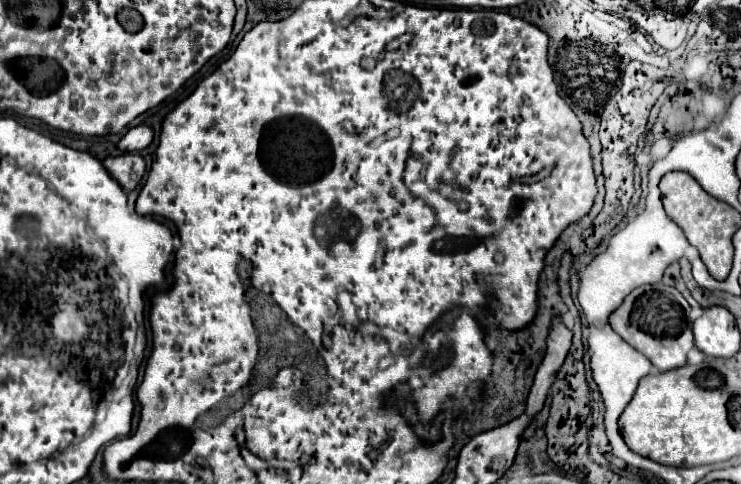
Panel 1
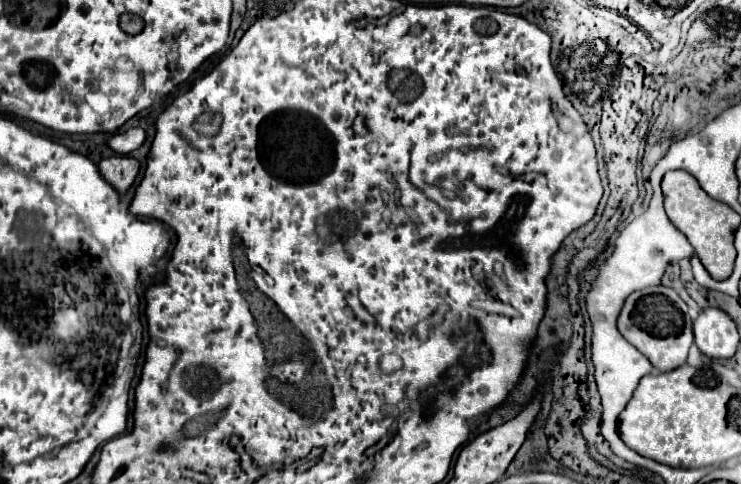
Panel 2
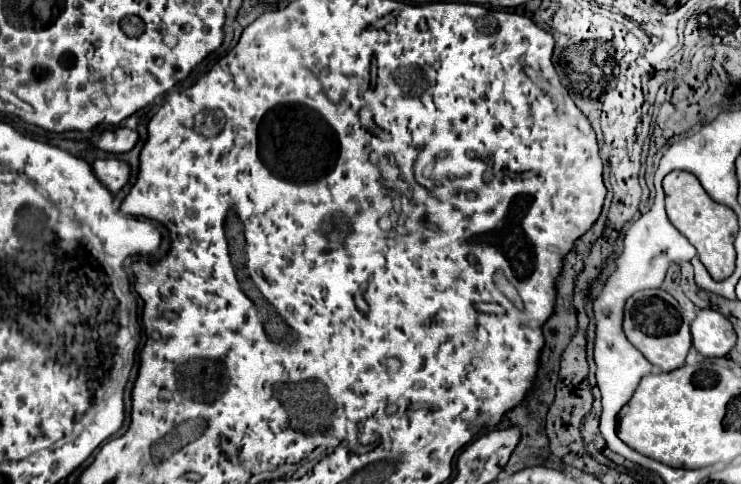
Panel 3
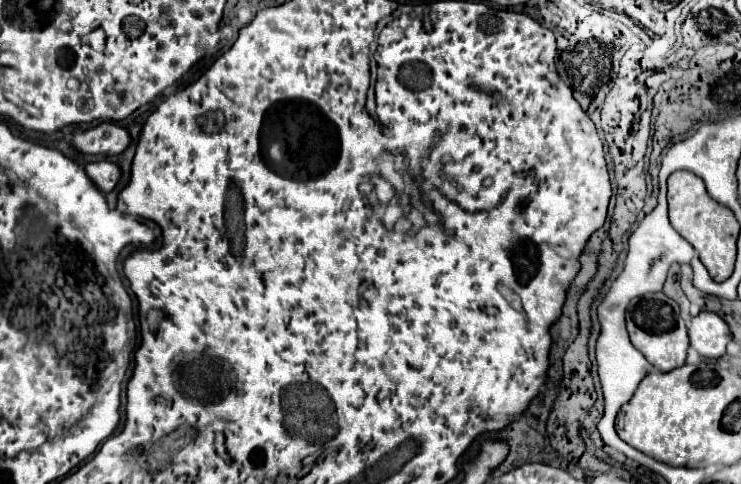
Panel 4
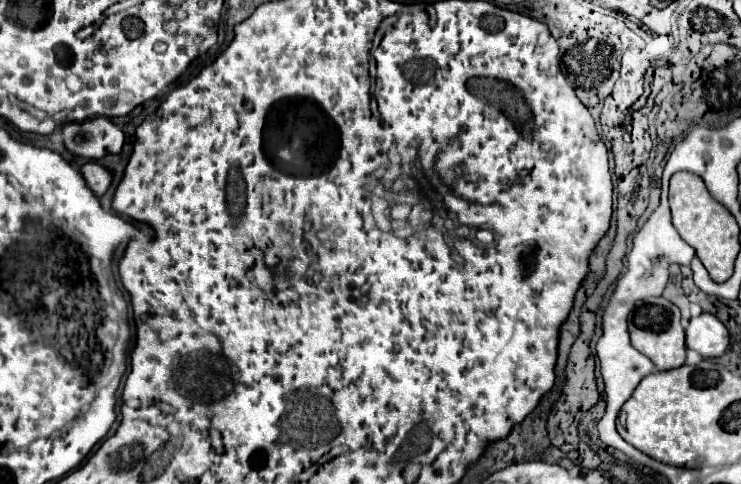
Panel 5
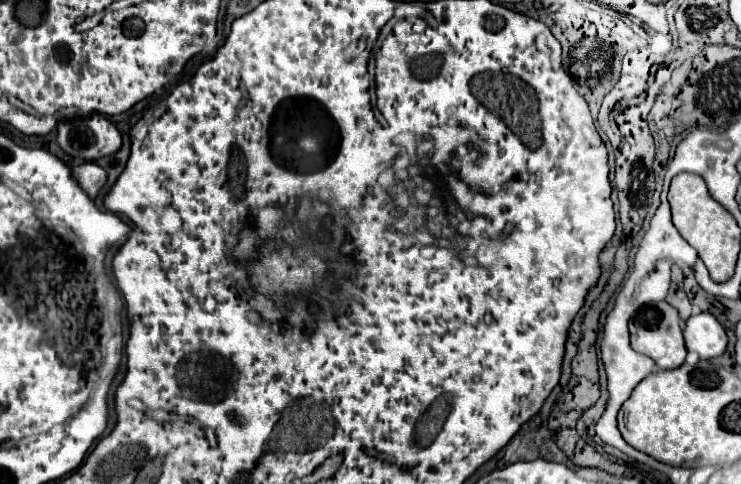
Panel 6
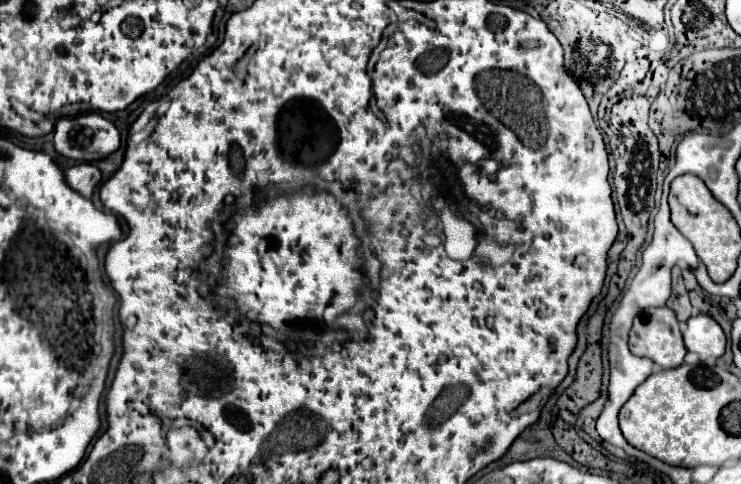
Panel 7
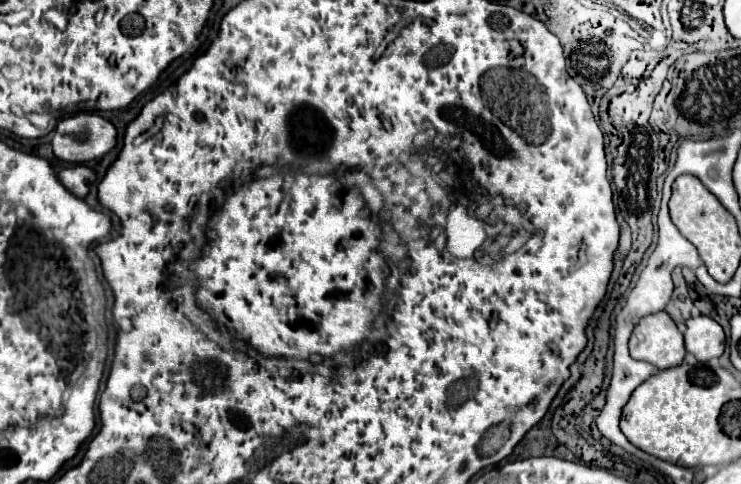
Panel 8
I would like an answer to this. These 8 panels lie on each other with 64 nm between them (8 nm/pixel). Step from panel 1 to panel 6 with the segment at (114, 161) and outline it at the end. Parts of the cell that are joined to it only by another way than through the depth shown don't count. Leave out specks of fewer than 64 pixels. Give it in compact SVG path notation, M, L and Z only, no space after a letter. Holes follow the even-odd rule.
M84 162L78 168L74 168L74 178L80 182L80 186L88 192L90 198L96 198L102 186L106 184L106 172L96 162Z

